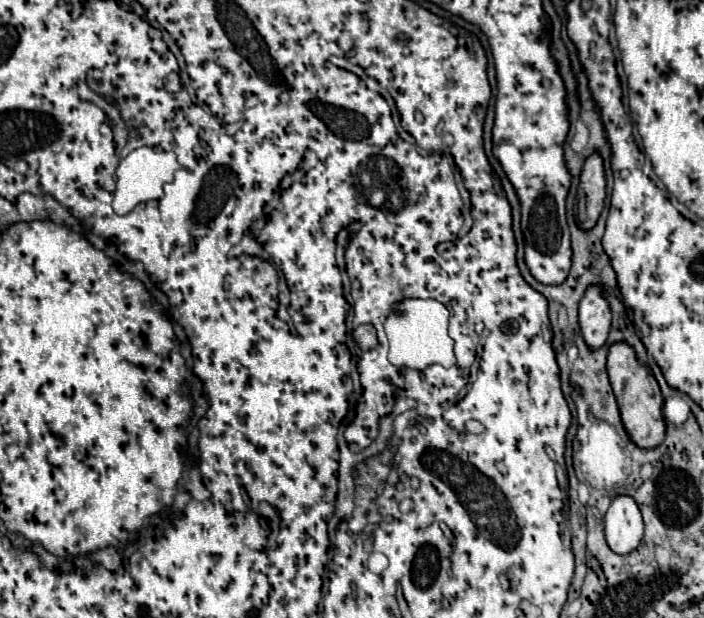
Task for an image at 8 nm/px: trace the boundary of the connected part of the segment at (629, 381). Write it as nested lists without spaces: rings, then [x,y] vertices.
[[[612,344],[610,346],[610,354],[608,354],[608,376],[610,376],[610,384],[620,408],[620,416],[622,416],[622,424],[630,436],[630,440],[638,446],[638,448],[656,448],[662,444],[664,434],[666,434],[666,422],[662,416],[662,394],[660,388],[654,380],[654,376],[650,376],[648,368],[642,366],[636,360],[634,350],[628,344]]]

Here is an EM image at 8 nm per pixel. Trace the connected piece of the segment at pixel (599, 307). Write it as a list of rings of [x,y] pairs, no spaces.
[[[590,288],[580,300],[580,334],[590,350],[604,346],[610,332],[610,308],[600,288]]]

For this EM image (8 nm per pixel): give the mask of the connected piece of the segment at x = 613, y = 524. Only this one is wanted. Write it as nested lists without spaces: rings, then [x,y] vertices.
[[[618,496],[606,516],[604,516],[604,534],[612,552],[630,554],[640,546],[644,532],[642,516],[636,502],[630,496]]]

